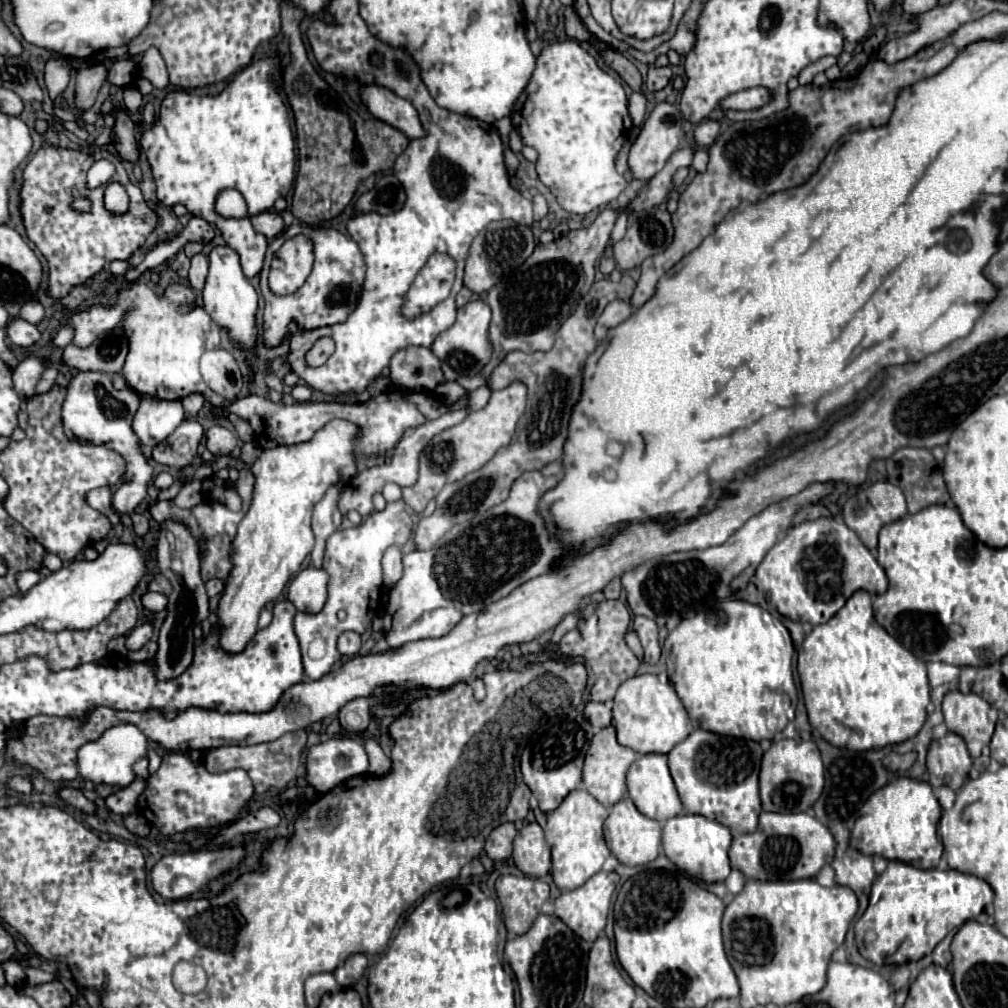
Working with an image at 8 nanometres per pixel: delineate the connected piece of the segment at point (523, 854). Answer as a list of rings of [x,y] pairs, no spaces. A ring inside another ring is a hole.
[[[538,823],[524,825],[514,839],[514,865],[530,877],[542,877],[550,871],[550,847]]]

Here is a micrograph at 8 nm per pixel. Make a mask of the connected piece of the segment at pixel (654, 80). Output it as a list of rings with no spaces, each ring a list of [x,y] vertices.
[[[654,67],[648,71],[648,79],[646,79],[646,89],[650,93],[664,89],[672,79],[672,69],[670,67]]]

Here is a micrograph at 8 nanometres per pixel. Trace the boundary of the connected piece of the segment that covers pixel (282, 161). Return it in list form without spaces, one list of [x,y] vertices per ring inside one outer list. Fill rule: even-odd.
[[[276,53],[240,69],[216,97],[196,95],[186,89],[168,91],[156,123],[140,141],[152,163],[158,201],[166,207],[182,203],[192,215],[214,223],[226,245],[240,255],[246,277],[260,273],[268,241],[262,233],[254,231],[248,217],[220,217],[214,205],[222,189],[236,189],[242,193],[248,213],[258,215],[270,211],[274,201],[284,197],[294,183],[296,145],[288,107],[278,93],[278,71],[280,57]]]

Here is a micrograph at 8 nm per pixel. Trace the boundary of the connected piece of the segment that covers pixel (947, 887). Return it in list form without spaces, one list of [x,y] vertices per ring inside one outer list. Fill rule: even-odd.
[[[888,861],[886,871],[874,881],[868,909],[856,923],[860,955],[876,965],[918,961],[954,929],[978,917],[994,899],[992,887],[974,875],[960,871],[916,869],[902,861]]]

